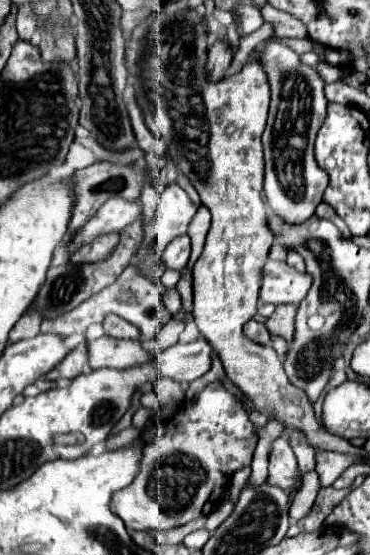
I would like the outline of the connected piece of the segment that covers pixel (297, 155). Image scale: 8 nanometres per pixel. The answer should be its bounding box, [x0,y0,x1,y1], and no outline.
[258,41,328,225]

